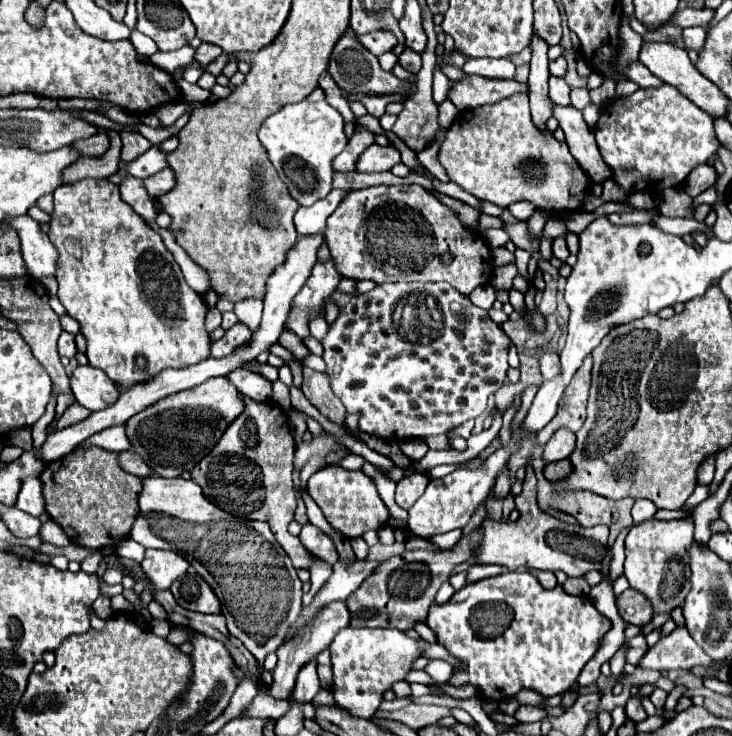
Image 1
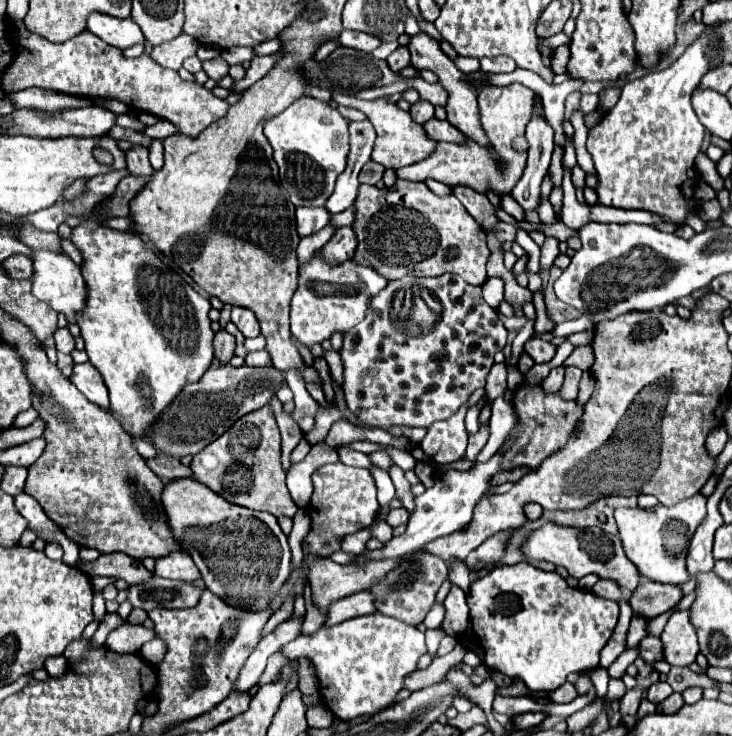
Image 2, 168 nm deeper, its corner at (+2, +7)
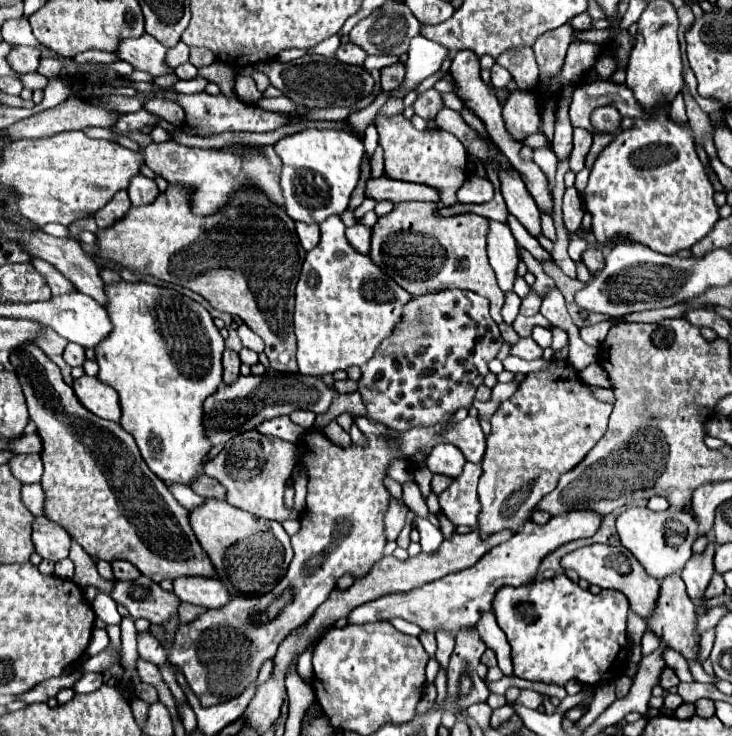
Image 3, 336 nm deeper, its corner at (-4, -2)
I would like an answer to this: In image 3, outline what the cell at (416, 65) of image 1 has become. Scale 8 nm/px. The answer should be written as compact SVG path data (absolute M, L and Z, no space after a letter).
M401 63L383 67L383 69L381 69L381 89L383 89L385 93L397 89L399 83L403 81L403 75L405 75L405 67L403 67Z

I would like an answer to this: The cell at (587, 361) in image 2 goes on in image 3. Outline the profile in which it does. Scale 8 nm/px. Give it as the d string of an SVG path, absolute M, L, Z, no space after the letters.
M513 355L503 359L503 367L505 367L505 371L511 371L511 373L531 373L531 371L543 369L545 365L547 365L547 361L543 361L543 359L525 361L525 359L519 359L519 357L513 357Z

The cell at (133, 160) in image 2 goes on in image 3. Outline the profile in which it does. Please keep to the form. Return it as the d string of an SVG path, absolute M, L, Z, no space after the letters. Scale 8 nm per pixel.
M135 175L135 177L131 179L131 183L129 183L127 193L129 193L131 203L133 203L135 207L139 207L139 205L153 203L155 197L159 195L159 189L157 189L155 181L147 179L145 175Z

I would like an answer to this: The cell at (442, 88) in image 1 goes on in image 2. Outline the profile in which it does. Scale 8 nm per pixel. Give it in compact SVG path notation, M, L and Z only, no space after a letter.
M420 101L421 107L417 107L417 103L410 108L410 114L415 122L418 124L425 124L434 117L435 107L427 101Z

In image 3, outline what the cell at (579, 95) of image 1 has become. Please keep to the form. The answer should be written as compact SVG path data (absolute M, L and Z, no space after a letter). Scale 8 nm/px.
M603 105L591 113L591 125L603 133L619 133L621 119L623 117L619 115L619 111L615 111L615 107L607 107L607 105Z

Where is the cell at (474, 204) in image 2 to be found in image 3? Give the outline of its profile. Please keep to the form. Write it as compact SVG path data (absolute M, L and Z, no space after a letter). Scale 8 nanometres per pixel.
M489 221L487 253L489 253L489 263L497 275L497 283L501 291L503 293L513 291L519 257L517 257L517 243L511 235L509 225Z

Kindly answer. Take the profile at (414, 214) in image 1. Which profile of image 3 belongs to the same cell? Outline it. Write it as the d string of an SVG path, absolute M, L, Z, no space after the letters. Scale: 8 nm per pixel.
M407 201L399 203L389 215L379 217L373 227L371 259L413 297L453 287L475 291L491 301L493 321L501 323L505 293L499 291L487 259L487 219L475 213L439 217L437 209L437 203Z

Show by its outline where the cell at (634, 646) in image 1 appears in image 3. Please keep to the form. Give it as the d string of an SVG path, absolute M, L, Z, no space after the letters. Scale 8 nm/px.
M669 649L669 651L665 651L663 657L665 657L665 661L667 661L667 667L671 667L681 681L687 681L687 683L695 681L693 675L691 675L691 671L689 671L689 667L687 667L687 659L685 659L681 653Z

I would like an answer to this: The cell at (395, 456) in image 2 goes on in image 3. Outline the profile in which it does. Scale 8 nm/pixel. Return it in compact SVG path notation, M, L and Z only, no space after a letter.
M421 467L421 469L417 469L417 471L415 471L415 483L421 487L423 499L427 499L427 497L429 497L429 493L431 493L431 489L429 489L431 475L433 475L433 473L431 473L427 467Z

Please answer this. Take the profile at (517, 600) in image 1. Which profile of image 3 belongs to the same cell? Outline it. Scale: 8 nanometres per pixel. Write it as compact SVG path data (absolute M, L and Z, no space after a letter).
M565 573L523 587L503 587L493 601L493 613L509 639L515 675L527 681L565 685L571 679L597 685L621 673L621 645L629 651L625 633L629 603L623 593L603 589L593 595Z

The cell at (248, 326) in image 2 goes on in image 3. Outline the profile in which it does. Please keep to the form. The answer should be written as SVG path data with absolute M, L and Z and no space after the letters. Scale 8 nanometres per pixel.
M247 325L239 327L239 337L241 337L243 347L247 347L247 349L251 349L255 353L263 353L263 339L259 335L255 335Z

